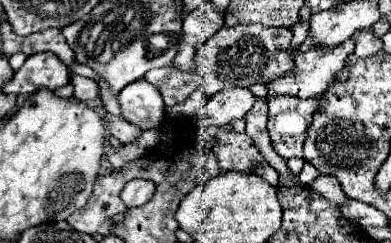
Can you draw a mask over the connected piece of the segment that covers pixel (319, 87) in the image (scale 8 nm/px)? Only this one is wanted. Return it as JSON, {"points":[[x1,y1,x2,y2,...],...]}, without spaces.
{"points":[[349,38,347,42,343,42,343,44,339,44,337,48,331,48,331,50,327,50,327,48,311,48,307,52,301,52,299,56,295,56,295,68,291,72,287,72,285,76,269,82,269,86,267,86,269,94,267,94,265,100,269,102,271,98,283,96,283,94,295,96,295,98,303,98,303,100,321,96,327,90,327,86,335,80,335,74,345,66,345,60,353,52,353,48,355,48,355,44]]}

